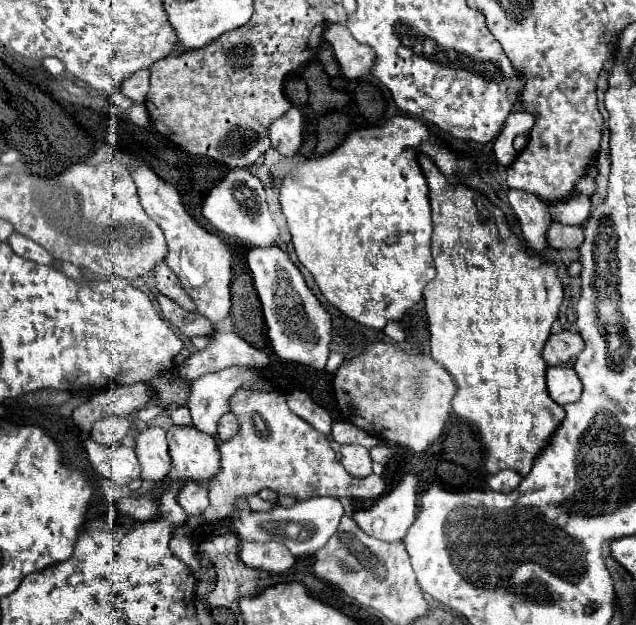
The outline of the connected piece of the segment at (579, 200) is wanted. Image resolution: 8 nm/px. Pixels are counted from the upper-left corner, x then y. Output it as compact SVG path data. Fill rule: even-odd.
M575 193L571 201L563 201L563 205L553 205L549 207L553 221L563 223L563 225L583 225L591 213L591 201L589 197Z

